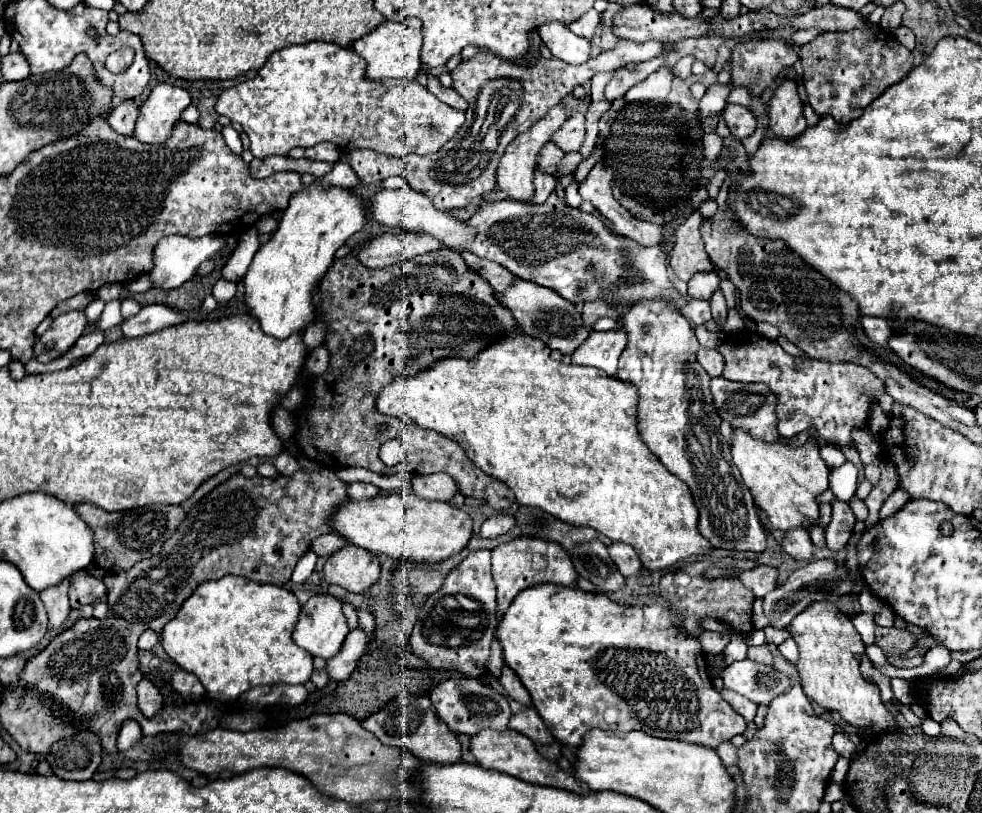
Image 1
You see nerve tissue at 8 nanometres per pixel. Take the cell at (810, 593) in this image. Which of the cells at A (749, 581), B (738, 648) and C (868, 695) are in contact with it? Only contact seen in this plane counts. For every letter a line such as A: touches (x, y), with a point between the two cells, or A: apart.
A: touches (769, 591)
B: apart
C: touches (814, 601)

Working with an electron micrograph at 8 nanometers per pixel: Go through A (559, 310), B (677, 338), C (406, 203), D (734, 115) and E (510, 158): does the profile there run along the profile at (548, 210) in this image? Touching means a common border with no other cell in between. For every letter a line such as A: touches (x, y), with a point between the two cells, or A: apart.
A: touches (548, 288)
B: touches (666, 302)
C: touches (474, 235)
D: apart
E: touches (519, 200)

